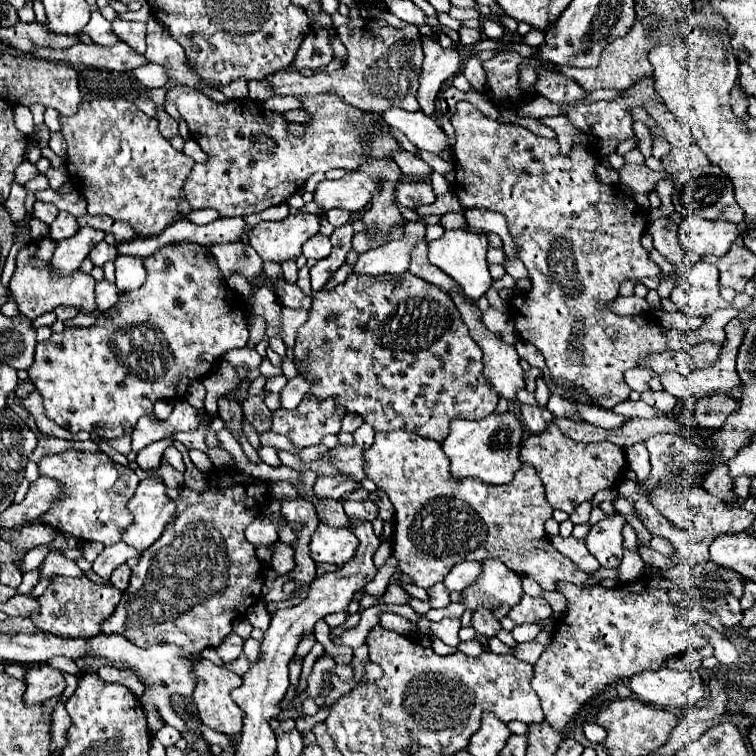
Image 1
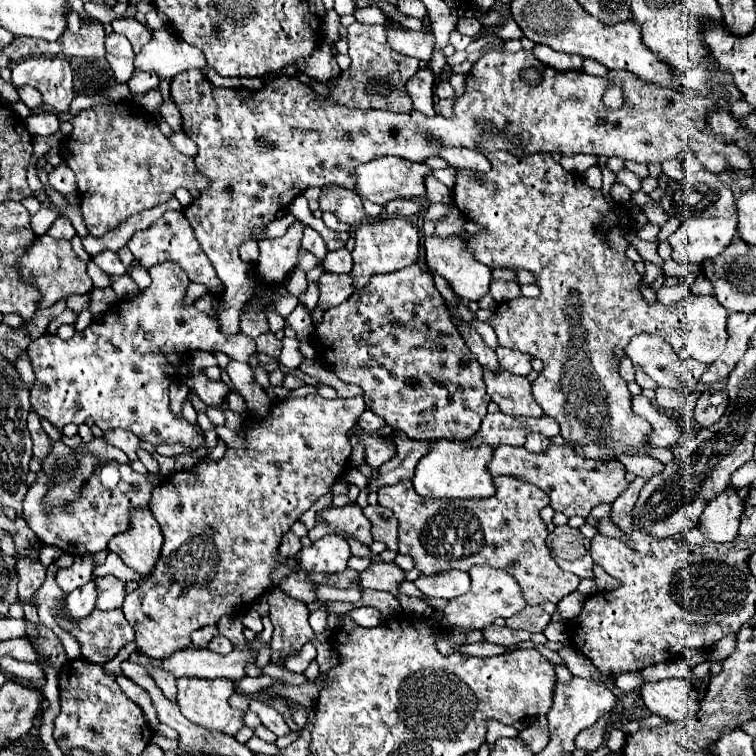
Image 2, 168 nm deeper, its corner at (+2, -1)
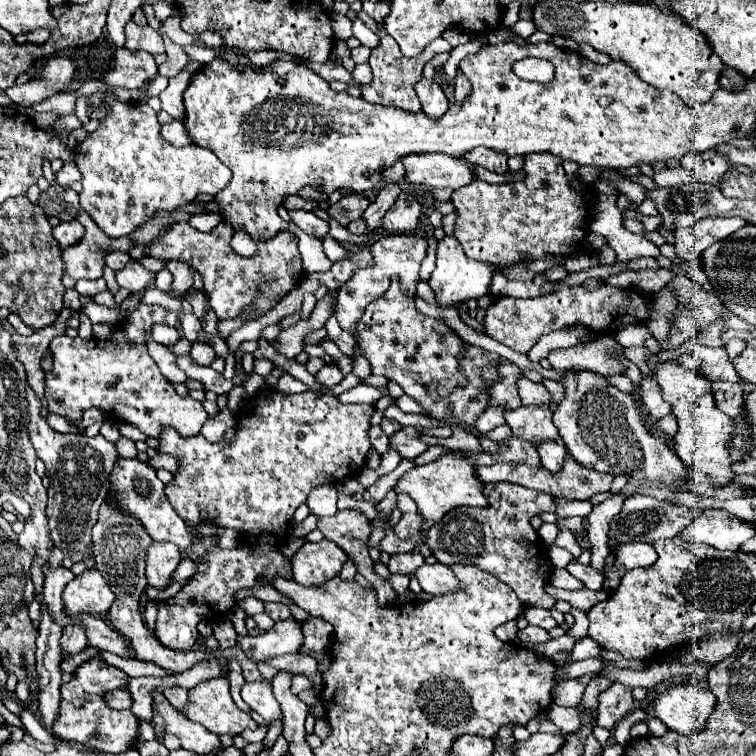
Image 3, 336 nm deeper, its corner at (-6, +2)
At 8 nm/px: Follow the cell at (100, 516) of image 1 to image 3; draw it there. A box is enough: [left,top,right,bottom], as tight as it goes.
[110,458,196,552]

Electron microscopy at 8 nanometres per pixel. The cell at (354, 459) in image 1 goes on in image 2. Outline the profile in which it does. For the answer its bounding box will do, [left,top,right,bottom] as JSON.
[358,429,396,469]

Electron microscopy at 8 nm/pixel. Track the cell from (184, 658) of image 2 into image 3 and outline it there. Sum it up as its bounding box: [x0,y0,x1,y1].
[242,616,304,662]

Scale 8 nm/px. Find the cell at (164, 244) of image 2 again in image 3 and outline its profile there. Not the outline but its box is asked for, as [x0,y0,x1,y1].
[148,220,302,320]

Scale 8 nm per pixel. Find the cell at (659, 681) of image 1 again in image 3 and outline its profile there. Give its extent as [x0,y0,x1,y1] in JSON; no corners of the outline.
[656,684,716,734]

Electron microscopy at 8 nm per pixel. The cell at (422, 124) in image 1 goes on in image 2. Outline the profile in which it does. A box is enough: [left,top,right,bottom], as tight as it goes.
[438,147,490,171]

